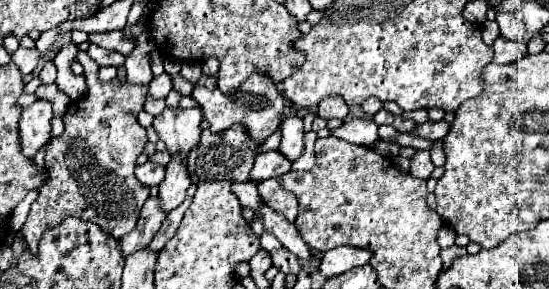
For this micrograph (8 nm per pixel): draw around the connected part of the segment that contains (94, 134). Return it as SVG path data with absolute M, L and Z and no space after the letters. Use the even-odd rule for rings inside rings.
M79 52L77 60L85 68L87 94L79 98L79 102L69 104L67 114L63 116L63 134L53 138L47 146L45 170L49 178L39 190L39 198L33 202L31 212L19 230L31 254L35 254L39 238L47 230L71 216L95 222L111 234L111 238L119 240L135 228L139 210L149 198L149 188L133 174L135 158L147 142L145 128L137 124L147 86L133 86L129 82L121 84L117 78L101 84L97 78L99 66L85 52Z

